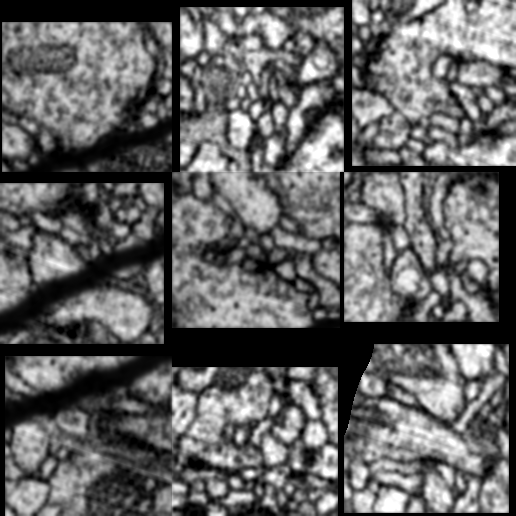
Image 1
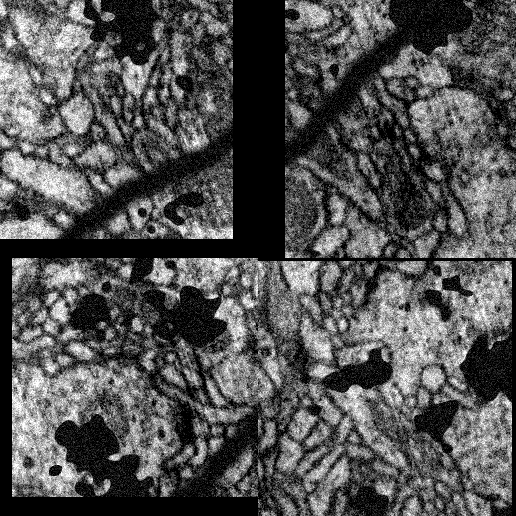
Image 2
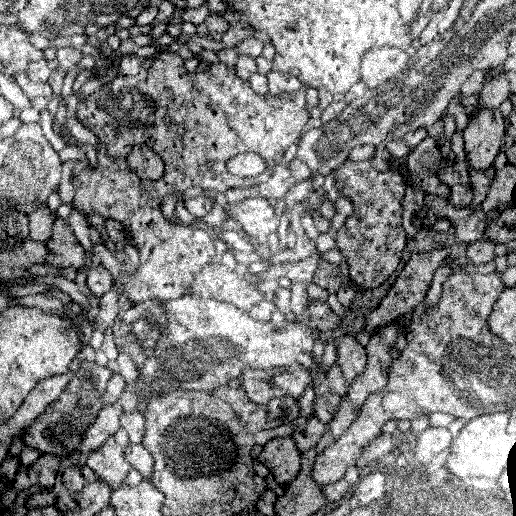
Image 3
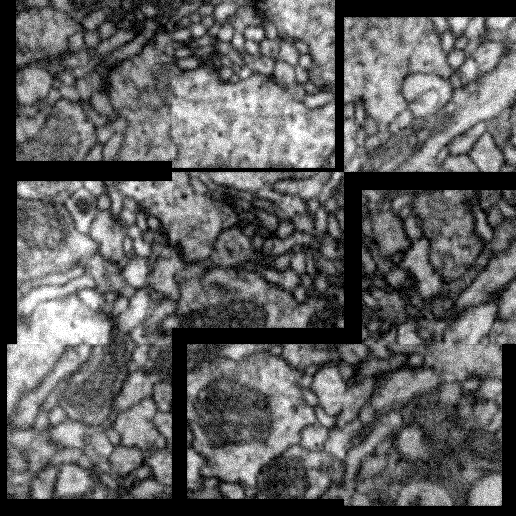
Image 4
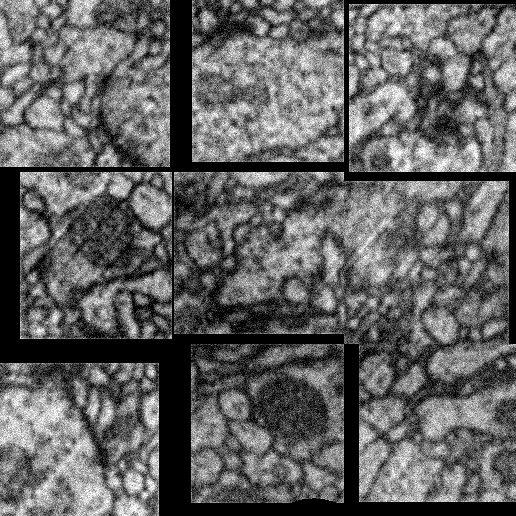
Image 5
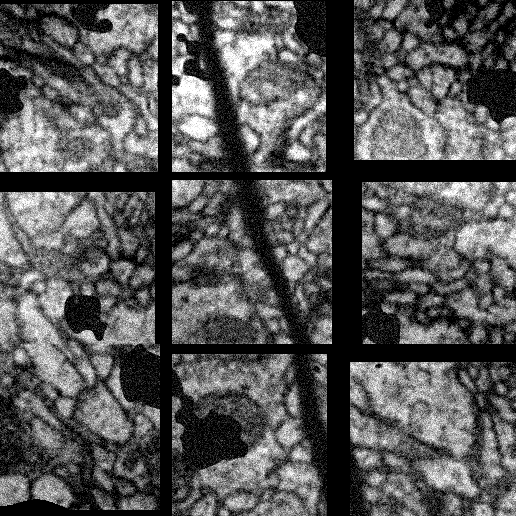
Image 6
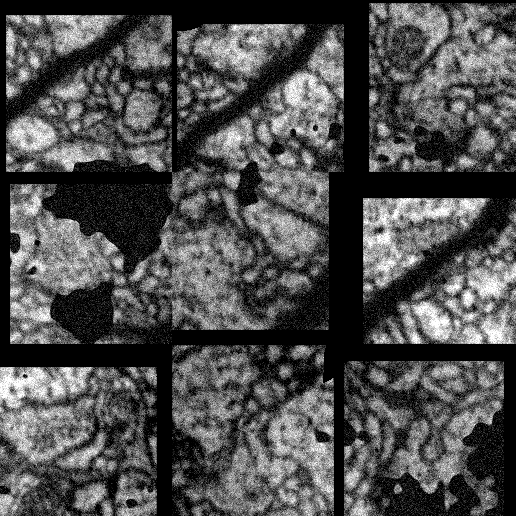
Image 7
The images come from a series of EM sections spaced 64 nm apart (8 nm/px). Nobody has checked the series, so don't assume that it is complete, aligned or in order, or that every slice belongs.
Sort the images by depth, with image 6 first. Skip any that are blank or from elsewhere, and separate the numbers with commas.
6, 3, 4, 2, 5, 1, 7

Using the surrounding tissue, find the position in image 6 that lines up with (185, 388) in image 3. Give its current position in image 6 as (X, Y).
(233, 364)

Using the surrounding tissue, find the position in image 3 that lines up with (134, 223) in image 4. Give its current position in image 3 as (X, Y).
(97, 231)

